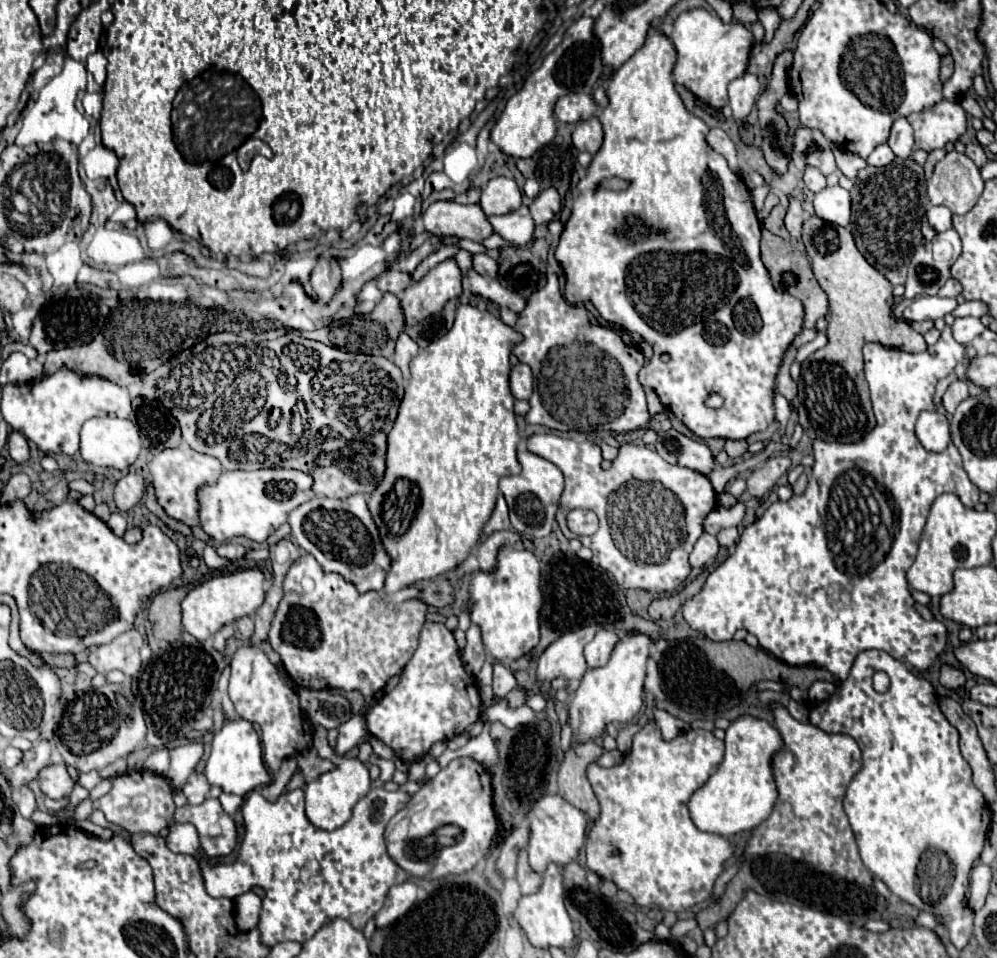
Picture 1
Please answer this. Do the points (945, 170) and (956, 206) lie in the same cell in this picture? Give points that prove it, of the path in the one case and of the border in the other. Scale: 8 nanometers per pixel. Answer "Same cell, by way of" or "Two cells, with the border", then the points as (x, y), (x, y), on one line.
Same cell, by way of (958, 187)

